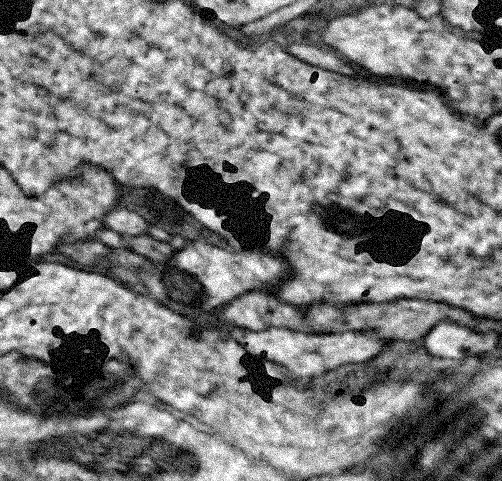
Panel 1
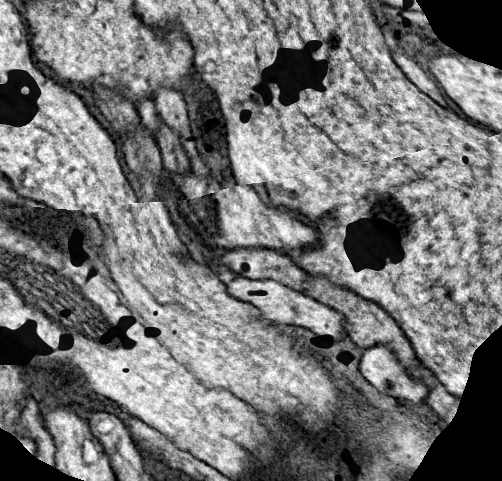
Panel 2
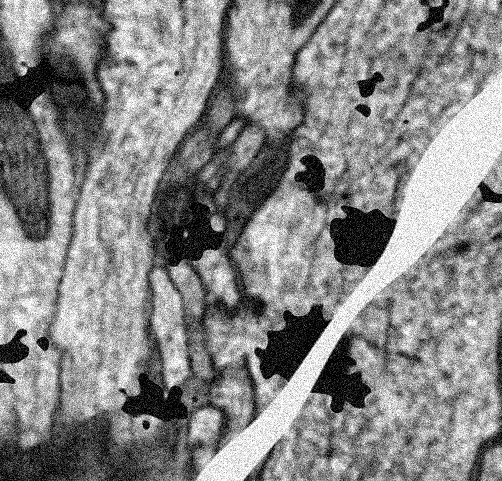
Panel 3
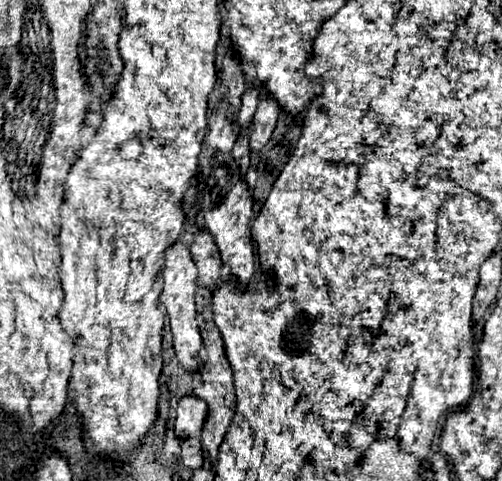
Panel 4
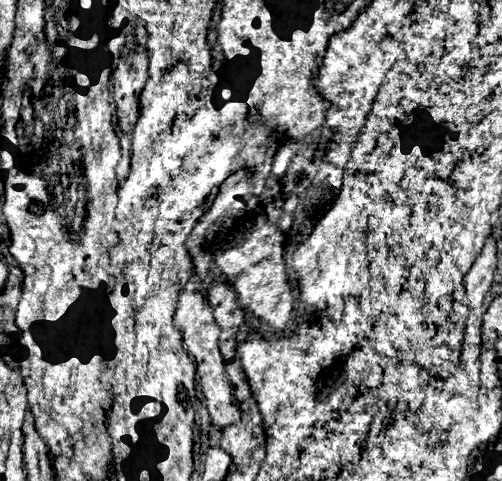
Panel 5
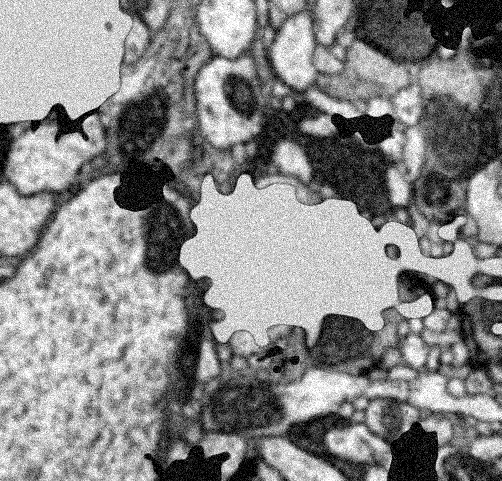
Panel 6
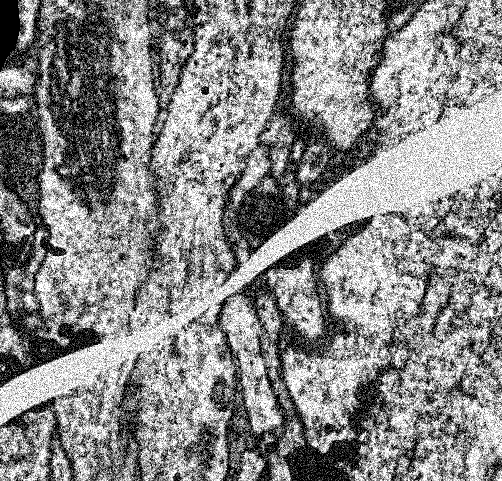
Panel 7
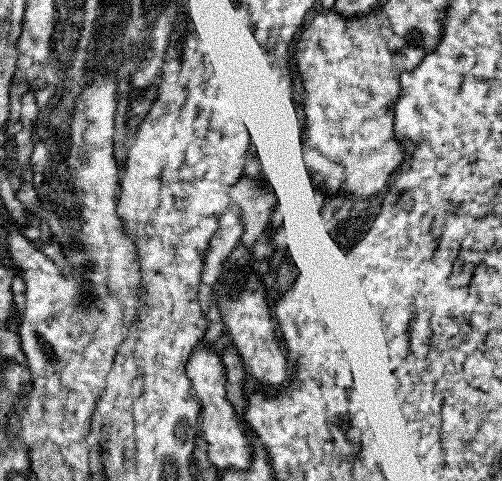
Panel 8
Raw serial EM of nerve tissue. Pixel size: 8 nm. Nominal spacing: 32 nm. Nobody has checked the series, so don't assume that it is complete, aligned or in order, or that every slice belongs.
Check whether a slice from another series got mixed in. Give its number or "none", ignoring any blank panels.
6

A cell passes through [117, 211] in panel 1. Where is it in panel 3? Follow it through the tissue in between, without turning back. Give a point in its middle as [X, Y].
[245, 148]

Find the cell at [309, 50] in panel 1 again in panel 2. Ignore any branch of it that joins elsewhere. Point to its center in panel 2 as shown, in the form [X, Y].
[419, 76]

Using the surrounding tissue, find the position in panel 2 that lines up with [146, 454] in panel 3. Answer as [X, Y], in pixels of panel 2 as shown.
[353, 424]

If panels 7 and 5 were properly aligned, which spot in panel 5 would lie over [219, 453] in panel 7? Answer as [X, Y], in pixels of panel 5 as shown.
[186, 454]

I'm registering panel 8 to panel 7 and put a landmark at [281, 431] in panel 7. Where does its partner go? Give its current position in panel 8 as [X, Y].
[247, 463]

